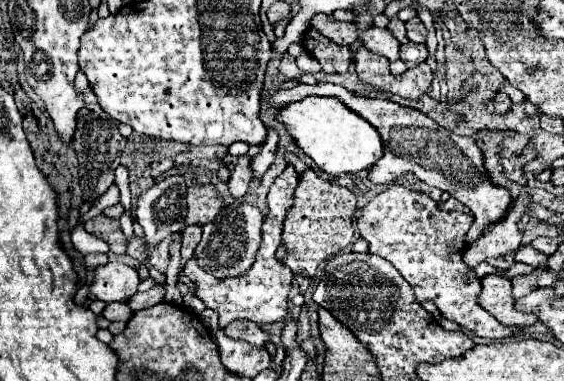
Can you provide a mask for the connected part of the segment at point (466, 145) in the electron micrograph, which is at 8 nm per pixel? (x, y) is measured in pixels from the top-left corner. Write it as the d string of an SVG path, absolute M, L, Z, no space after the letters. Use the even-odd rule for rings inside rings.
M298 83L292 89L276 89L276 91L262 93L262 101L266 107L284 107L284 105L304 99L308 95L322 95L322 97L332 95L332 97L340 99L350 111L358 113L364 121L368 121L380 133L384 155L368 169L368 179L372 183L388 185L406 173L414 173L426 185L434 185L442 191L448 191L460 203L470 207L470 211L474 215L474 225L470 227L470 233L466 235L466 245L470 245L472 241L476 241L480 237L482 227L496 223L506 215L506 209L510 205L510 191L504 187L494 187L490 183L488 173L484 169L482 151L478 149L478 145L474 143L472 137L454 135L416 109L396 105L382 97L376 97L376 99L360 97L360 95L354 95L348 89L334 85L334 83L316 83L316 85Z

